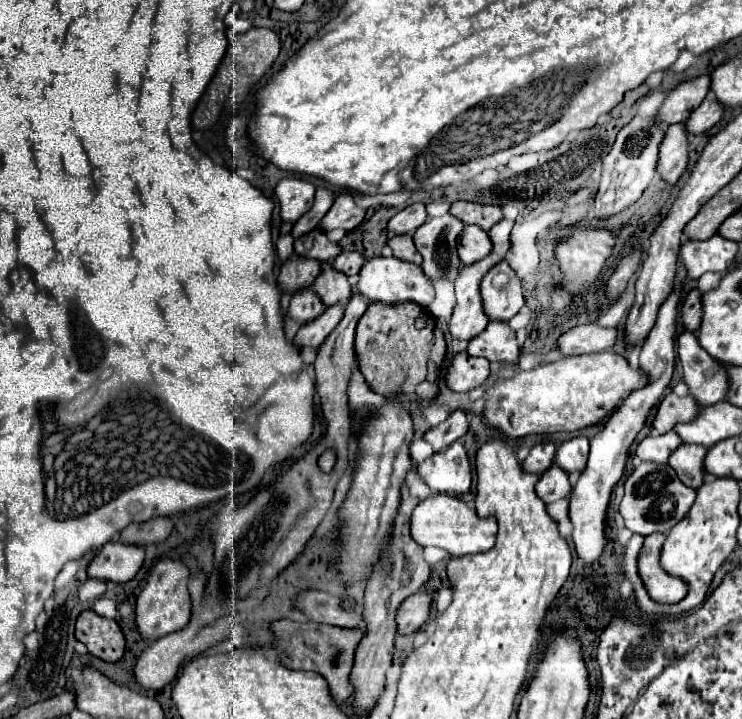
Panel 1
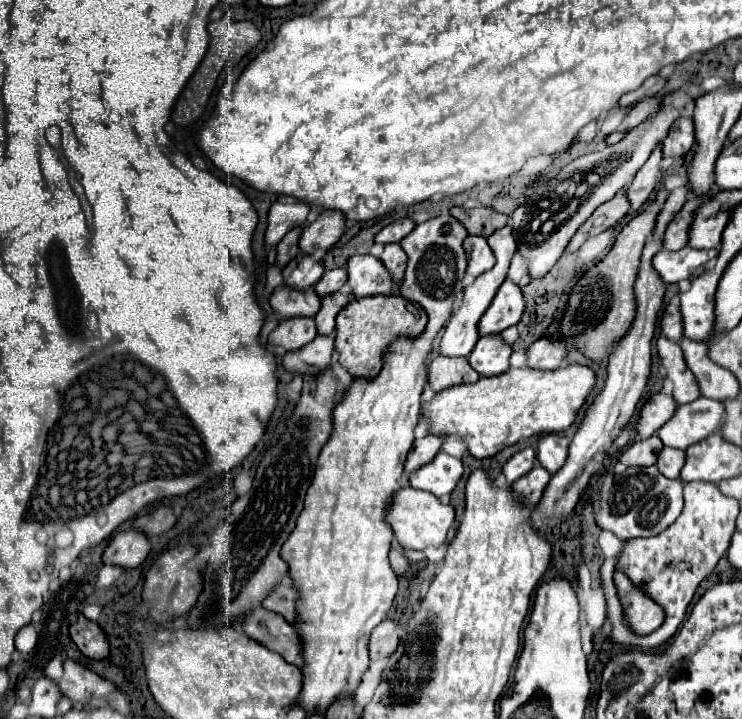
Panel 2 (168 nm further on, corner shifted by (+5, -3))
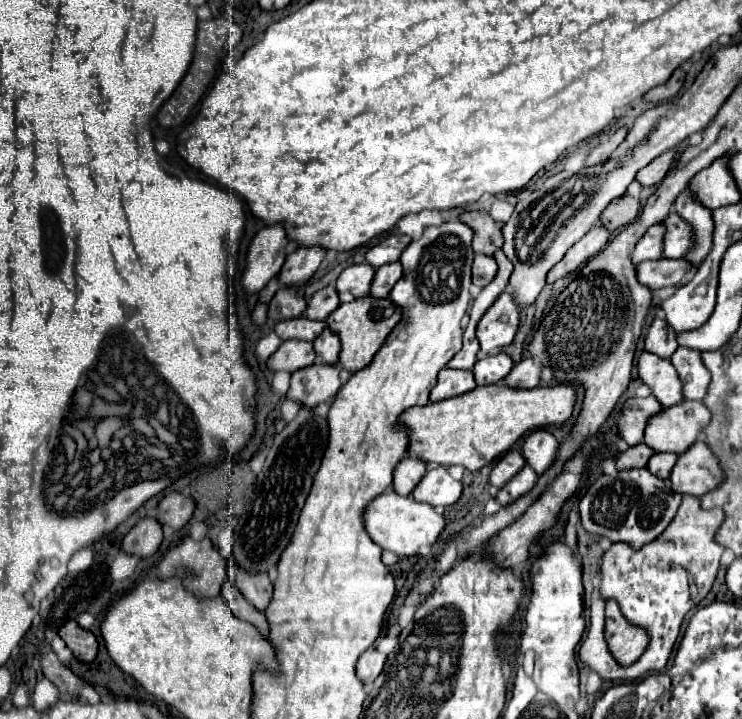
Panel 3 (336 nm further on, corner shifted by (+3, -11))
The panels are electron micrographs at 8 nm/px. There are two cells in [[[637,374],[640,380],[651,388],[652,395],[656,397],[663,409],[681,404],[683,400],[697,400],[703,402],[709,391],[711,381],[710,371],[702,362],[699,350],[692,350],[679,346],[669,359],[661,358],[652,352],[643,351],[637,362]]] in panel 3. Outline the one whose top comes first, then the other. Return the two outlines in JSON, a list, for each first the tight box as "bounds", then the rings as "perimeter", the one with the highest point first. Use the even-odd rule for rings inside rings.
[{"bounds":[669,346,711,402],"perimeter":[[[679,346],[669,359],[676,368],[680,380],[682,380],[686,401],[703,402],[709,391],[711,374],[702,362],[700,351]]]},{"bounds":[637,351,684,409],"perimeter":[[[643,351],[637,362],[640,380],[651,388],[663,409],[681,404],[684,398],[682,380],[670,359]]]}]

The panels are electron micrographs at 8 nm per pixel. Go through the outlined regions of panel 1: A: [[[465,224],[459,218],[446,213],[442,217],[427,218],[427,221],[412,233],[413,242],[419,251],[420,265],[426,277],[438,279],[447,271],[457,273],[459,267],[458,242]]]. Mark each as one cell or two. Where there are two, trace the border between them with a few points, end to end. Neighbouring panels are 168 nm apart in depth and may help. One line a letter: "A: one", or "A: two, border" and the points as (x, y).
A: one

